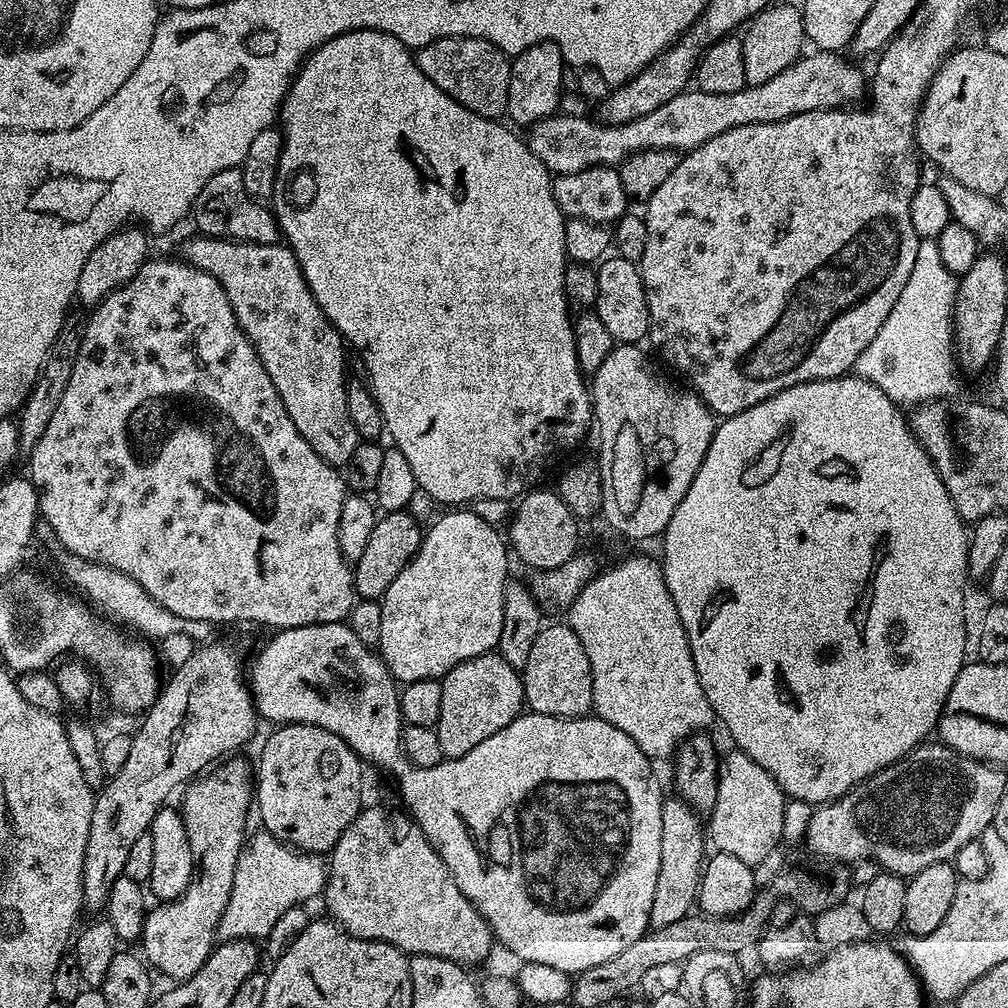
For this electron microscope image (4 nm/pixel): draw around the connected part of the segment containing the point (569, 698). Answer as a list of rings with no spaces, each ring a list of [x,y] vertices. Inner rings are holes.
[[[567,623],[541,627],[538,638],[534,638],[534,647],[530,658],[522,669],[524,682],[524,703],[538,714],[554,718],[573,720],[592,712],[592,671],[590,658],[578,642],[578,634]]]

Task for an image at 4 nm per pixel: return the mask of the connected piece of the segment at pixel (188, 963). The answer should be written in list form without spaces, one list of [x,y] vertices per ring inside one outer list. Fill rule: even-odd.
[[[228,758],[223,761],[219,766],[213,767],[211,770],[205,771],[203,774],[196,777],[195,780],[191,781],[183,789],[182,797],[184,796],[184,805],[179,805],[178,811],[181,816],[184,817],[184,825],[186,826],[186,838],[190,838],[190,850],[192,851],[192,857],[196,859],[196,870],[192,874],[192,881],[190,886],[186,886],[183,896],[179,900],[170,900],[167,902],[157,903],[156,909],[149,911],[144,917],[144,930],[142,933],[142,945],[144,944],[144,952],[142,951],[142,956],[145,961],[157,973],[161,972],[164,976],[169,976],[169,981],[179,982],[182,980],[188,980],[194,973],[200,969],[206,962],[206,958],[212,953],[214,945],[218,940],[218,929],[220,927],[220,919],[222,914],[226,910],[226,902],[230,902],[230,890],[234,886],[234,866],[238,866],[238,858],[240,857],[240,851],[244,849],[246,843],[246,831],[244,832],[244,827],[248,824],[248,808],[253,807],[254,804],[254,768],[250,763],[247,764],[244,760],[236,760],[240,758]]]

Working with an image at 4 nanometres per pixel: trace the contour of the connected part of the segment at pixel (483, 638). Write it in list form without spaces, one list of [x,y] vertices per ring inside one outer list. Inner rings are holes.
[[[448,510],[445,516],[440,516],[432,524],[432,529],[423,533],[420,541],[420,549],[416,551],[416,557],[413,558],[408,565],[402,570],[402,574],[398,574],[398,578],[394,578],[394,582],[390,582],[390,590],[386,590],[386,594],[379,601],[382,614],[381,638],[378,645],[378,655],[387,666],[389,674],[398,682],[409,684],[410,682],[418,682],[419,680],[440,680],[450,670],[454,670],[454,666],[458,666],[462,662],[466,662],[475,656],[481,656],[487,652],[493,651],[498,642],[498,638],[502,638],[502,610],[504,609],[504,584],[510,579],[508,572],[508,556],[510,560],[510,548],[506,543],[505,537],[491,524],[488,520],[483,520],[476,512],[464,512],[468,510]]]

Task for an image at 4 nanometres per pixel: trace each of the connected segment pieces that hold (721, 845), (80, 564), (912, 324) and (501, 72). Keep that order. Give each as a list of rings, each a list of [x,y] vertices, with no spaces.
[[[739,750],[723,757],[718,778],[718,798],[706,820],[706,832],[716,852],[734,854],[742,862],[759,866],[779,844],[782,844],[782,818],[786,797],[754,758]]]
[[[43,518],[37,519],[36,530],[34,533],[35,541],[46,546],[53,560],[58,564],[63,576],[68,579],[71,588],[78,596],[82,597],[95,607],[100,606],[103,613],[106,613],[111,619],[118,619],[121,625],[128,625],[136,628],[141,637],[152,642],[162,641],[170,634],[184,632],[186,636],[192,638],[195,644],[209,643],[215,636],[215,625],[205,622],[202,619],[184,619],[176,614],[172,614],[162,605],[154,602],[148,592],[139,586],[138,582],[130,575],[122,574],[116,568],[110,568],[104,564],[94,563],[92,560],[86,560],[78,557],[66,550],[61,544],[61,540],[54,532],[54,528]]]
[[[921,240],[918,255],[914,257],[914,270],[910,270],[910,279],[902,286],[902,294],[898,294],[898,302],[894,302],[894,310],[882,322],[882,330],[874,334],[874,342],[862,350],[856,359],[855,375],[866,382],[878,386],[882,394],[889,396],[901,406],[927,404],[929,400],[943,400],[957,395],[956,387],[960,380],[956,377],[958,365],[954,351],[954,333],[952,331],[952,312],[956,301],[956,285],[958,278],[942,262],[942,254],[938,254],[935,240]]]
[[[451,36],[441,40],[431,40],[425,48],[415,53],[416,64],[450,98],[480,117],[499,119],[508,107],[510,74],[512,65],[509,57],[498,50],[489,40],[479,40],[473,36]]]

